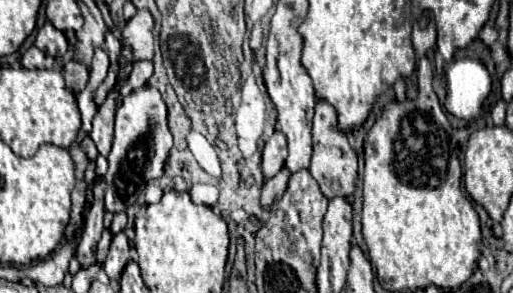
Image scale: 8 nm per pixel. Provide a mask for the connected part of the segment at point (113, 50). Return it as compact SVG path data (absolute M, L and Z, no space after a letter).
M109 29L105 34L104 47L111 59L111 65L117 64L120 55L121 44L114 33Z

